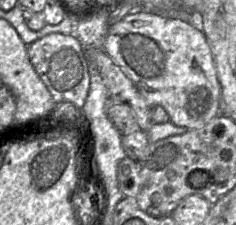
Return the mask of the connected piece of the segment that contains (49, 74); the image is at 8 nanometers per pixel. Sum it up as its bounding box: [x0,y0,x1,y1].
[26,33,90,108]

